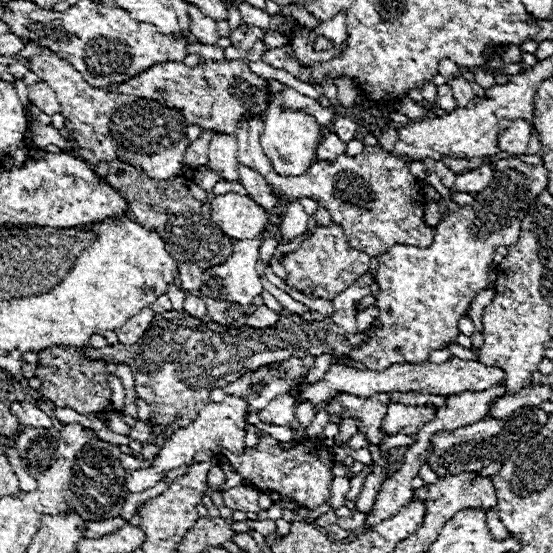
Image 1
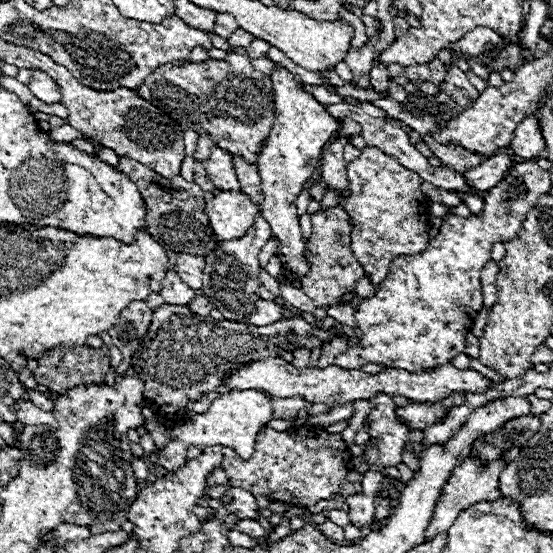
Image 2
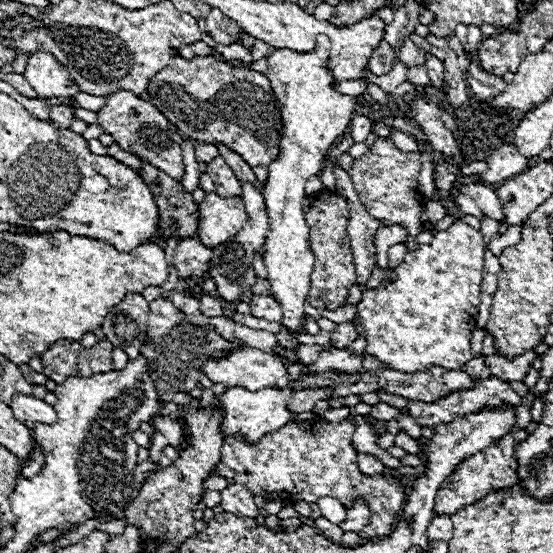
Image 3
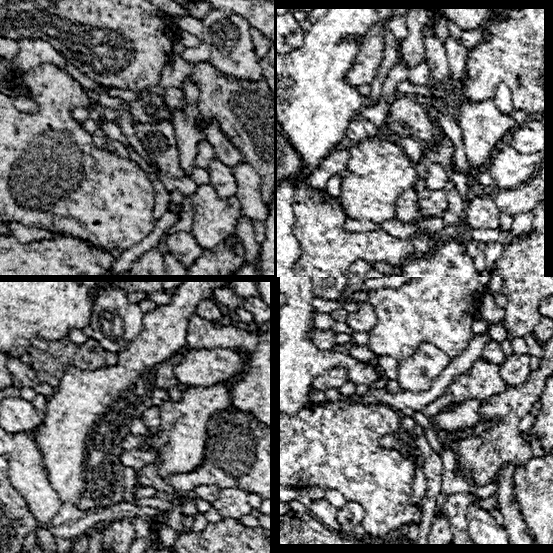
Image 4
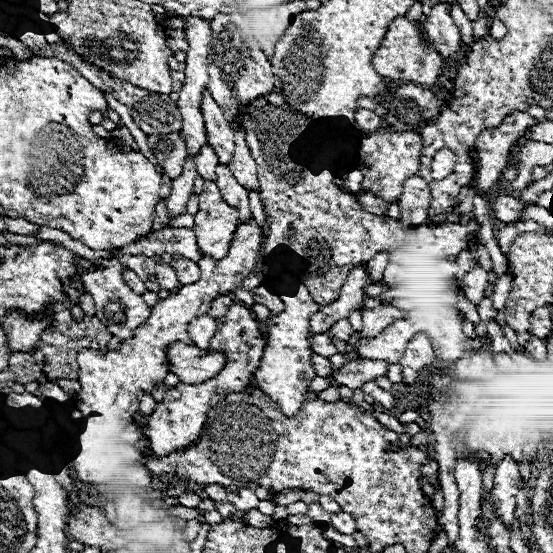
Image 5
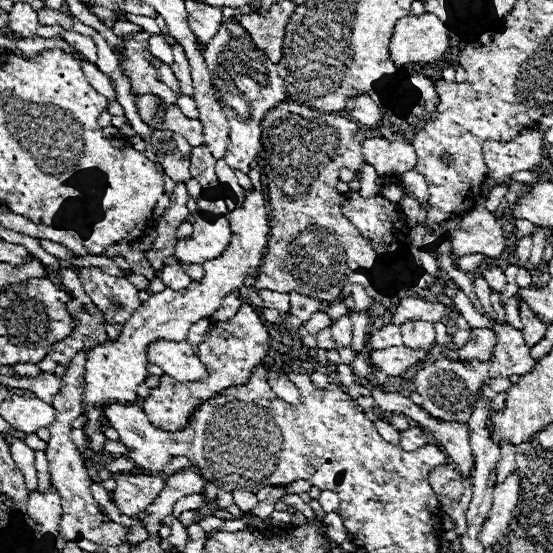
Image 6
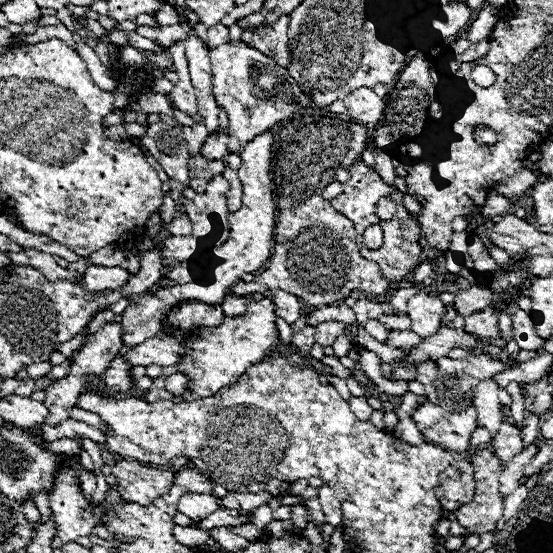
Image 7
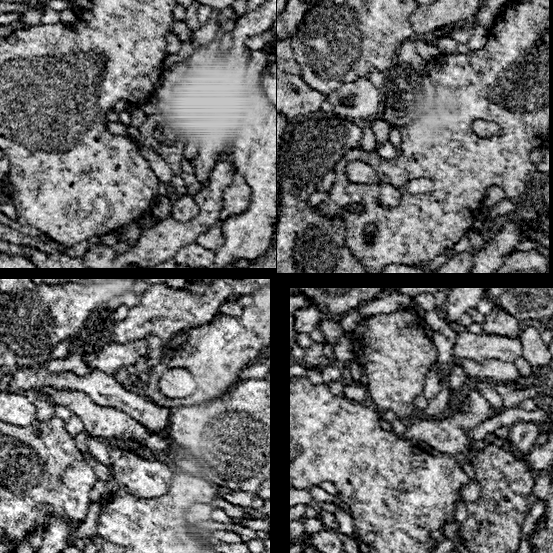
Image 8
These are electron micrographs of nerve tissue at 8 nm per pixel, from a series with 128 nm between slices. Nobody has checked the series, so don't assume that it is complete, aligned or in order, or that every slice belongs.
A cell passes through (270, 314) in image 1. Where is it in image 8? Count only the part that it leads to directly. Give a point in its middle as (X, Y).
(305, 319)

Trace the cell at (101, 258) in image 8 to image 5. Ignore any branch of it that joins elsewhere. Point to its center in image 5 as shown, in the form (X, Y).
(120, 309)

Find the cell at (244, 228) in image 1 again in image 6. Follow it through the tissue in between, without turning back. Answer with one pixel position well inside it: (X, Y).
(212, 232)

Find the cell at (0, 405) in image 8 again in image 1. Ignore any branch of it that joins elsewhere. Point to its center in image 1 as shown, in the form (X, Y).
(30, 415)

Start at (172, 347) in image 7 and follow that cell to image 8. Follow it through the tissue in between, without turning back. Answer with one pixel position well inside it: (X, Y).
(108, 359)

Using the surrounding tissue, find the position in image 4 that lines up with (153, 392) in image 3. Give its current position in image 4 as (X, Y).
(146, 397)

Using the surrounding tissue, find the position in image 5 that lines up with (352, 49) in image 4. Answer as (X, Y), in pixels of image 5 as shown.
(362, 40)

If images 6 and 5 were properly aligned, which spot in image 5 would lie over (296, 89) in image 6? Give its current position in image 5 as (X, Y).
(296, 89)

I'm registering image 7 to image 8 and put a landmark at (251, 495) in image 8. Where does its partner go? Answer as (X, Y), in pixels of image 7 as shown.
(258, 493)

